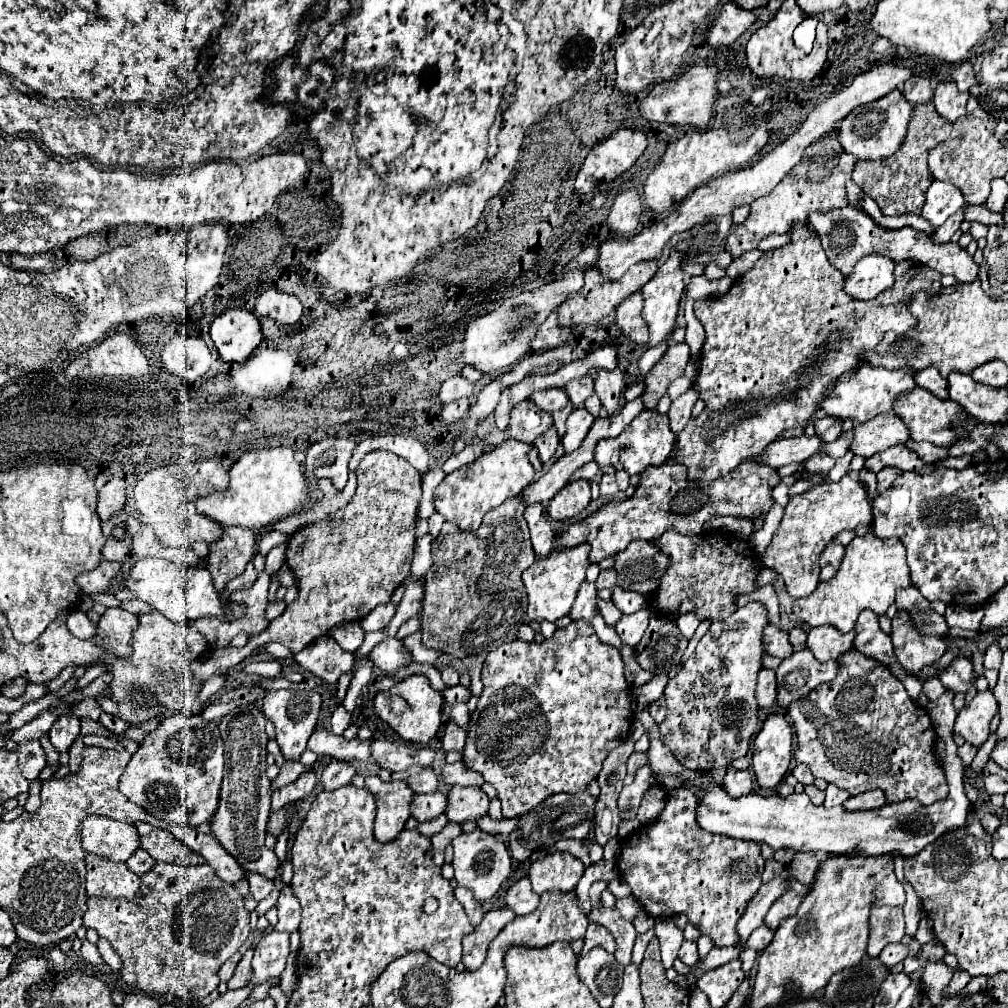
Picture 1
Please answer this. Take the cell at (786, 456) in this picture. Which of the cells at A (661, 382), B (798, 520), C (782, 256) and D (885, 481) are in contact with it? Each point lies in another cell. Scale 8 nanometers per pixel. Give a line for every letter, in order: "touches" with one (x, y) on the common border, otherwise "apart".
A: apart
B: apart
C: touches (767, 445)
D: apart

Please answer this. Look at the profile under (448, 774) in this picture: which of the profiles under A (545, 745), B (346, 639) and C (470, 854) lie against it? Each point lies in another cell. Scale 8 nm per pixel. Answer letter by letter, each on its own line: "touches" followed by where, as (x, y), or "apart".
A: touches (473, 770)
B: apart
C: apart

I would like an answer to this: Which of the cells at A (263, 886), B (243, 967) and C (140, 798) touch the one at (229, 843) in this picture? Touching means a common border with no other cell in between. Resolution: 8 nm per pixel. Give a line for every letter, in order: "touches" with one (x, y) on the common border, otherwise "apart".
A: touches (260, 873)
B: apart
C: touches (222, 776)

